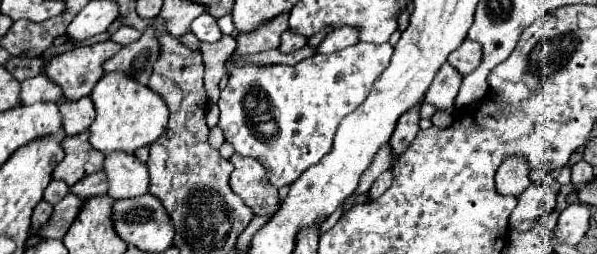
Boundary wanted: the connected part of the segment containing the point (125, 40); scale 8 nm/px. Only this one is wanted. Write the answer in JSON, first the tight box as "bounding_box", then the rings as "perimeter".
{"bounding_box":[111,26,141,46],"perimeter":[[[121,26],[121,28],[111,36],[111,40],[115,40],[115,42],[117,42],[117,44],[121,44],[121,46],[127,46],[127,44],[131,44],[131,42],[139,40],[139,36],[141,36],[141,32],[139,32],[139,30],[129,28],[129,26]]]}

